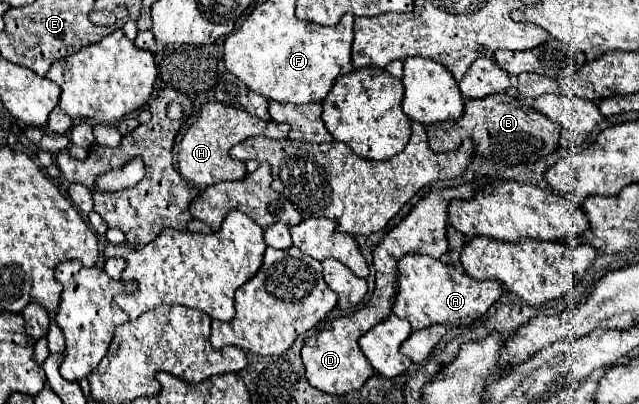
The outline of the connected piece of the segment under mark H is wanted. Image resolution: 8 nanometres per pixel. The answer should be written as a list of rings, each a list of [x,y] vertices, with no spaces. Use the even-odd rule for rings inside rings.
[[[207,102],[199,110],[199,118],[187,128],[187,132],[181,138],[179,152],[177,152],[177,166],[181,176],[187,182],[193,182],[195,188],[207,188],[217,182],[233,182],[241,180],[247,172],[245,166],[237,160],[229,158],[229,150],[243,142],[249,136],[271,136],[271,138],[285,138],[289,132],[289,124],[277,124],[277,122],[263,122],[245,110],[225,106],[221,102]]]

